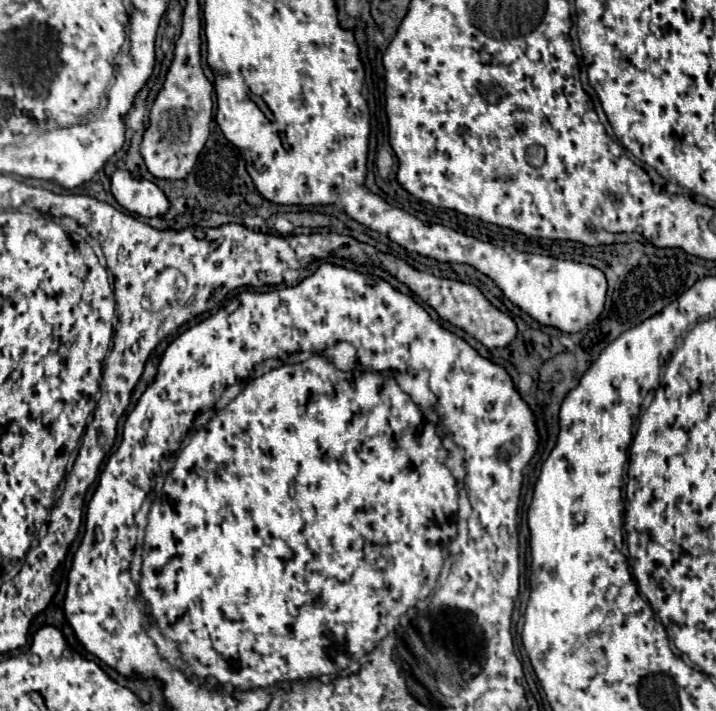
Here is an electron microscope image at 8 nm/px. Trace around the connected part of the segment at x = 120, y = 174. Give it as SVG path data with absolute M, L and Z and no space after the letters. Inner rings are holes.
M118 169L114 175L112 175L112 195L116 197L116 201L128 209L130 213L138 213L140 217L158 217L158 215L164 215L168 209L170 209L170 201L168 197L158 189L156 183L152 181L146 181L146 179L136 179L132 177L128 171L122 171Z

